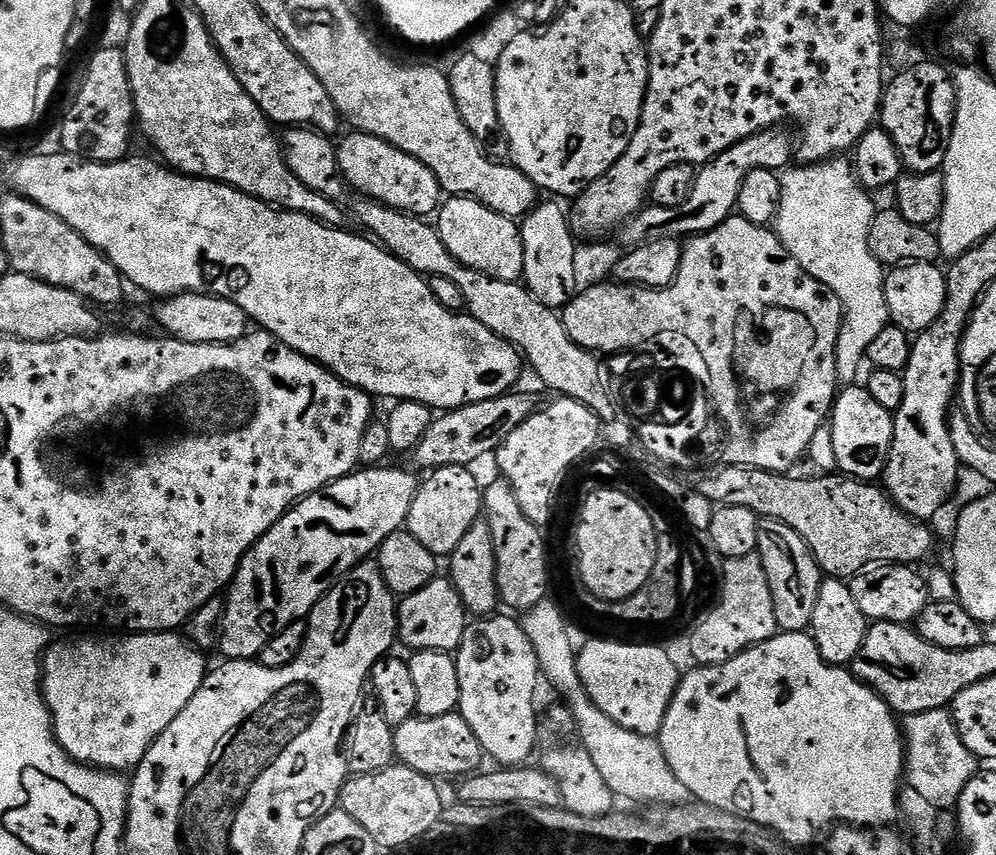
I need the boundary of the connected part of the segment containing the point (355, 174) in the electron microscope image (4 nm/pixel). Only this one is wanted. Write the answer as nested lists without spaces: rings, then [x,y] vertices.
[[[359,130],[351,133],[344,141],[339,141],[340,175],[344,183],[361,197],[377,200],[399,212],[410,212],[421,218],[428,218],[439,209],[442,203],[442,189],[438,179],[418,158],[398,150],[390,142],[369,132]]]

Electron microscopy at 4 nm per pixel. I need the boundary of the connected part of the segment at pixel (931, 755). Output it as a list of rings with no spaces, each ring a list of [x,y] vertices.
[[[939,708],[910,715],[903,719],[902,732],[906,745],[906,782],[937,811],[953,809],[966,786],[980,770],[980,762],[970,754],[957,730],[949,709]]]

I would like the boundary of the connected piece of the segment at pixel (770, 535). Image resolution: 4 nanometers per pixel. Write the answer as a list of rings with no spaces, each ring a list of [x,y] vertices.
[[[764,520],[761,523],[756,552],[770,582],[777,629],[780,632],[808,632],[814,618],[814,606],[818,606],[818,590],[822,579],[814,554],[797,532],[777,520]]]

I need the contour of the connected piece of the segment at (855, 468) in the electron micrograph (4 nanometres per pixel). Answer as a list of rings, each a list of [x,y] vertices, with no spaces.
[[[856,386],[845,387],[848,389],[845,392],[843,389],[837,395],[836,403],[832,405],[830,427],[832,429],[832,445],[836,455],[836,466],[845,477],[865,482],[876,482],[883,477],[884,468],[888,464],[888,452],[892,448],[892,435],[894,434],[894,426],[892,425],[894,416],[891,411],[884,409],[874,400],[867,387],[852,387]]]

